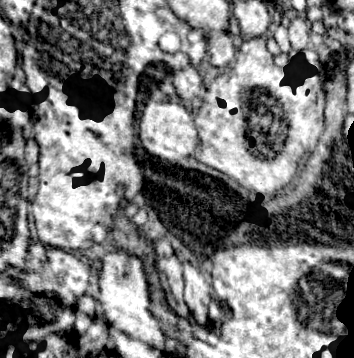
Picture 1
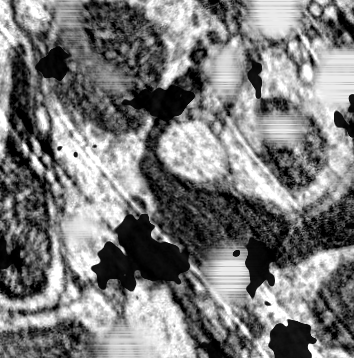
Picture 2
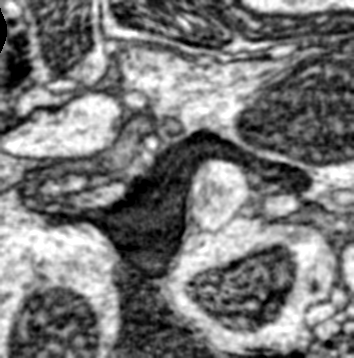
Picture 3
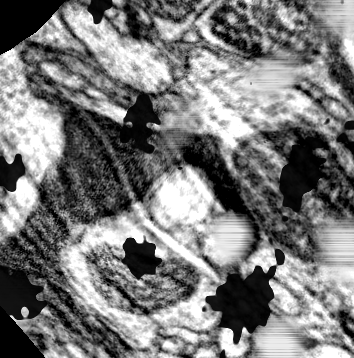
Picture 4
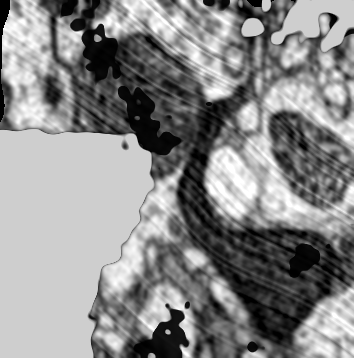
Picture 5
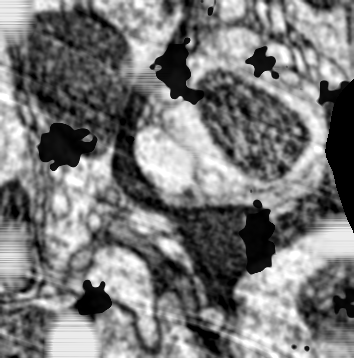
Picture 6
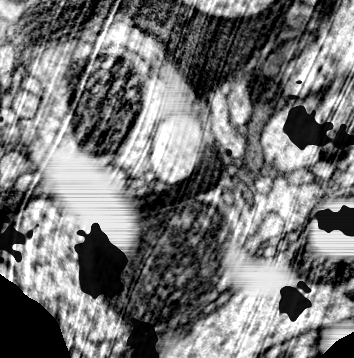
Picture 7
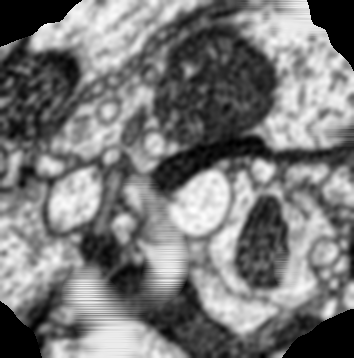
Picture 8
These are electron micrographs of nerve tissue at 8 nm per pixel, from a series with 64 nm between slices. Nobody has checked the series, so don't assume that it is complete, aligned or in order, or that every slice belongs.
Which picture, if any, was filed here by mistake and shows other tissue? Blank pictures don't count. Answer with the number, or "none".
none

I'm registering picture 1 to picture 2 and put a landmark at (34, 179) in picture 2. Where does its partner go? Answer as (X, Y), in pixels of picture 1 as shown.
(16, 157)

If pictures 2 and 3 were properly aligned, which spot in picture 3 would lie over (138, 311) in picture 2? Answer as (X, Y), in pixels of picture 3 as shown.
(89, 110)

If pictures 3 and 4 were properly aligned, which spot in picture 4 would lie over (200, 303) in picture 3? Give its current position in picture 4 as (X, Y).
(93, 265)

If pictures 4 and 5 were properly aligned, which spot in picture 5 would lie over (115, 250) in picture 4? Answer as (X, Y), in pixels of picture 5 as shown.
(306, 196)

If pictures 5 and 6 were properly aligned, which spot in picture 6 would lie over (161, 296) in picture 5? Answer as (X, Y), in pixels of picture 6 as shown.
(112, 260)

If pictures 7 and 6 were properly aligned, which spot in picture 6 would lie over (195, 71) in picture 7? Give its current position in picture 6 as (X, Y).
(219, 226)

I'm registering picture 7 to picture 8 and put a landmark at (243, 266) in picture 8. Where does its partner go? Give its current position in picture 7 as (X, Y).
(129, 86)

